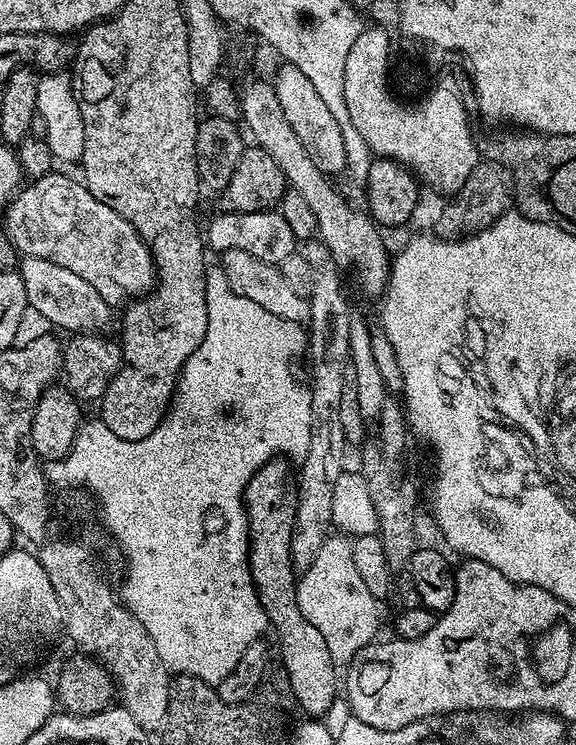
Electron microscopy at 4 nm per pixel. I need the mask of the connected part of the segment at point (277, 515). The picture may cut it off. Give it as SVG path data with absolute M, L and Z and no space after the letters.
M277 458L264 464L256 472L254 478L244 487L244 509L248 515L248 538L250 541L250 567L252 583L256 585L256 593L260 604L268 615L268 623L276 628L276 640L280 643L280 656L284 659L282 670L290 678L290 686L294 690L294 698L299 711L308 718L324 718L336 700L336 672L338 666L334 658L330 658L330 649L322 638L321 632L302 614L296 601L298 573L292 567L292 531L296 526L296 490L298 487L294 468L289 461Z

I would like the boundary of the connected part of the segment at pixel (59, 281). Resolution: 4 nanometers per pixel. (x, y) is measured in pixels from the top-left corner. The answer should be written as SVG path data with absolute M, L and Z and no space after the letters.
M33 256L23 257L19 264L18 271L22 286L26 286L28 307L38 310L38 314L42 314L42 318L46 318L53 329L65 328L68 334L92 334L97 330L106 330L104 328L111 324L111 305L105 302L102 294L98 294L98 290L94 290L94 286L90 286L90 282L66 270L66 266Z

